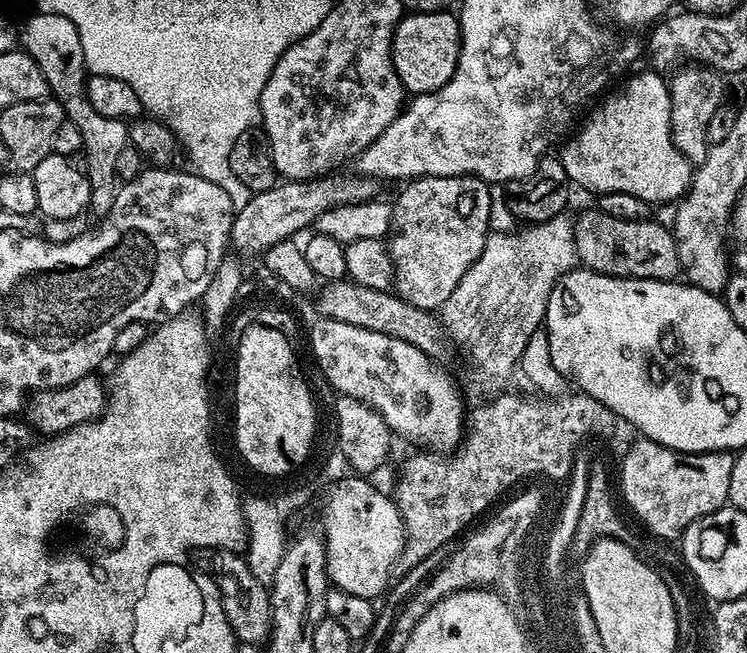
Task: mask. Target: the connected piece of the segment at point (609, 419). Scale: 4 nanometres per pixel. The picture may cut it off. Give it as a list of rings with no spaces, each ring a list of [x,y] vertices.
[[[572,390],[555,398],[531,400],[528,396],[496,396],[476,409],[471,409],[467,421],[467,431],[455,450],[447,454],[437,454],[432,450],[420,450],[404,464],[400,472],[400,481],[396,484],[394,499],[396,509],[404,523],[404,548],[398,561],[399,571],[408,572],[416,568],[427,556],[432,556],[440,547],[447,545],[446,538],[460,528],[477,509],[484,508],[492,497],[500,492],[509,481],[516,480],[524,472],[536,469],[550,471],[552,476],[565,477],[574,472],[568,464],[568,452],[578,452],[580,443],[592,436],[608,436],[618,425],[616,413],[610,411],[602,402],[598,402],[585,392]]]

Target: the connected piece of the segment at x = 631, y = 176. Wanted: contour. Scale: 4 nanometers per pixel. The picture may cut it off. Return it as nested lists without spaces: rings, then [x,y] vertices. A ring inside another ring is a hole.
[[[655,70],[647,71],[630,77],[628,85],[613,96],[605,95],[595,105],[597,108],[591,109],[592,117],[581,126],[580,133],[558,152],[575,187],[593,188],[596,194],[634,194],[634,198],[649,202],[676,202],[692,185],[694,166],[672,140],[669,81]]]

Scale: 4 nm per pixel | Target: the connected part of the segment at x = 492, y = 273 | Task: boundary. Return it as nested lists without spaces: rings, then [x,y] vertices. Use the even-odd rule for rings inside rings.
[[[561,214],[541,224],[528,224],[521,228],[524,228],[521,232],[513,230],[507,234],[492,232],[489,235],[482,254],[470,266],[470,270],[462,274],[462,282],[454,286],[454,294],[446,298],[444,307],[438,312],[447,335],[468,348],[469,358],[484,376],[508,376],[512,368],[514,372],[526,350],[526,342],[530,342],[532,335],[543,325],[548,295],[556,285],[556,279],[571,272],[578,264],[574,242],[576,225],[571,215]]]

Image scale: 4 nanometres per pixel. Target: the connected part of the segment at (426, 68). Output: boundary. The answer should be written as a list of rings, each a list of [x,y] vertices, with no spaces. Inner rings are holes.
[[[451,11],[405,15],[392,35],[394,70],[409,93],[433,92],[452,80],[460,57],[460,22]]]

